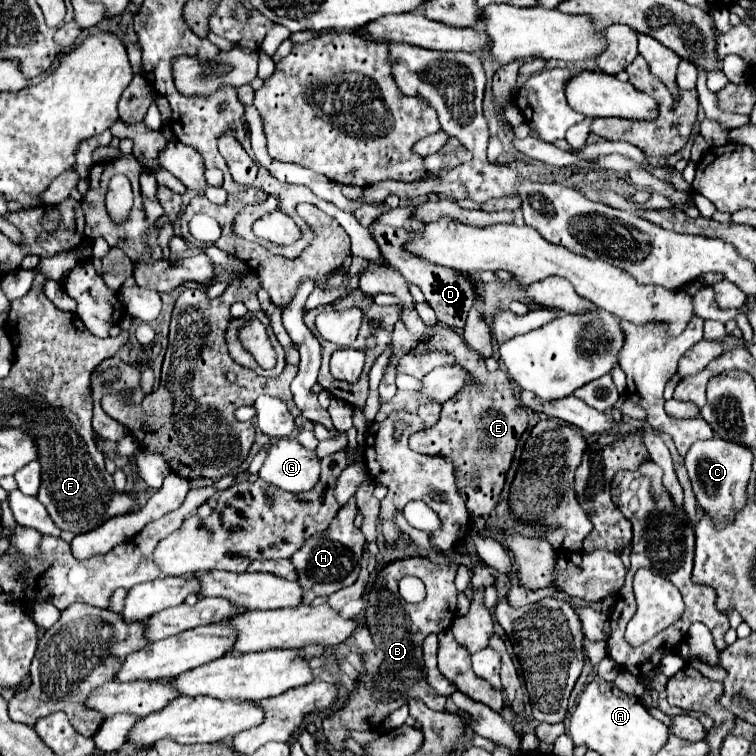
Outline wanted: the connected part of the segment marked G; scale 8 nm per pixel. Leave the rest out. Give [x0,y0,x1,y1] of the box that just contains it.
[258,438,320,492]

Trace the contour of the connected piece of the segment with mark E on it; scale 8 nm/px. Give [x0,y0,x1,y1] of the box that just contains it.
[410,324,528,516]

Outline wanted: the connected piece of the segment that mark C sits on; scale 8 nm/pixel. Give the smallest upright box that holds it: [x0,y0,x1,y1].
[684,436,754,528]

